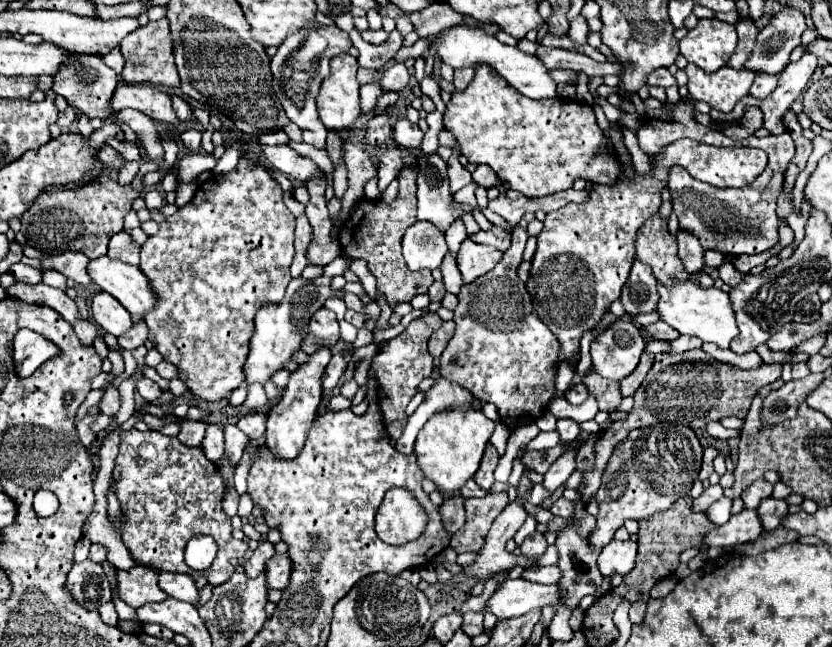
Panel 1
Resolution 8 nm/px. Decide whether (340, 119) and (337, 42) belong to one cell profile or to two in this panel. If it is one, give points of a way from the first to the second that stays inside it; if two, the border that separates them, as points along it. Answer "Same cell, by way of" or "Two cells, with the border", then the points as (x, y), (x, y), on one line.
Two cells, with the border (327, 129), (320, 120), (317, 111), (316, 98), (320, 84), (322, 84), (324, 78), (329, 76), (330, 60), (338, 54), (352, 52)

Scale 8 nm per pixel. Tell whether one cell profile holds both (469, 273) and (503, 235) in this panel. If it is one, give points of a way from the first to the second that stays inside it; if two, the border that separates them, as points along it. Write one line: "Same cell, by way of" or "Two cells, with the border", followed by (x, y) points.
Two cells, with the border (471, 239), (474, 242), (477, 242), (478, 244), (493, 246), (494, 248), (496, 248), (496, 250), (500, 250), (500, 252), (503, 253)

